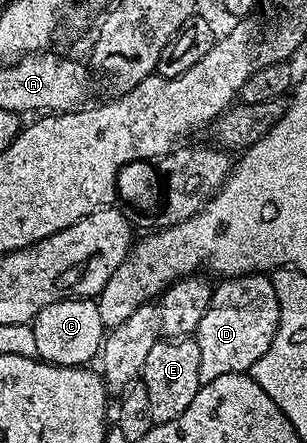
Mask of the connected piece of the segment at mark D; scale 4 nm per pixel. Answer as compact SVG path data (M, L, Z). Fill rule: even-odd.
M267 273L243 274L237 278L217 281L212 292L210 308L206 308L206 316L202 316L202 324L198 324L194 335L198 344L198 376L201 383L218 380L218 376L251 371L252 365L262 360L262 356L266 356L266 348L270 348L278 332L279 319L278 296L274 292L274 284Z

